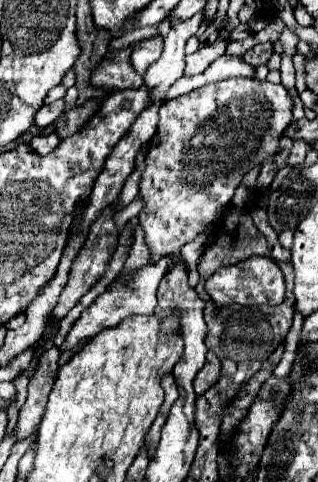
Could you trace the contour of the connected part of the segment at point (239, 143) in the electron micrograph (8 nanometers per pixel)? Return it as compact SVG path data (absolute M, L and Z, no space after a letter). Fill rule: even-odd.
M249 77L223 79L161 105L157 135L151 139L145 171L139 183L139 195L145 201L145 207L139 213L139 223L145 229L145 243L151 249L153 261L179 253L185 243L193 241L215 221L215 217L229 205L243 175L277 151L279 137L291 125L291 109L293 97L283 83Z

